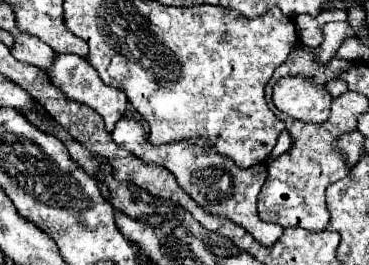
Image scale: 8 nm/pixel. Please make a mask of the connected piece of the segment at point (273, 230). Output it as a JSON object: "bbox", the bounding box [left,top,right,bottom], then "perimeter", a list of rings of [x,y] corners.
{"bbox":[111,117,283,245],"perimeter":[[[133,117],[121,119],[111,135],[117,145],[135,153],[145,163],[169,169],[175,175],[181,189],[189,193],[193,201],[199,203],[203,209],[207,209],[211,215],[227,217],[233,223],[245,227],[261,245],[273,245],[281,237],[283,233],[281,225],[265,223],[257,215],[257,195],[267,177],[267,167],[263,163],[253,165],[253,169],[241,169],[235,165],[235,161],[229,161],[229,157],[221,157],[221,153],[213,153],[213,149],[205,147],[205,141],[201,141],[201,137],[193,137],[193,141],[175,141],[173,145],[153,147],[149,145],[149,135],[141,127],[141,123]]]}

